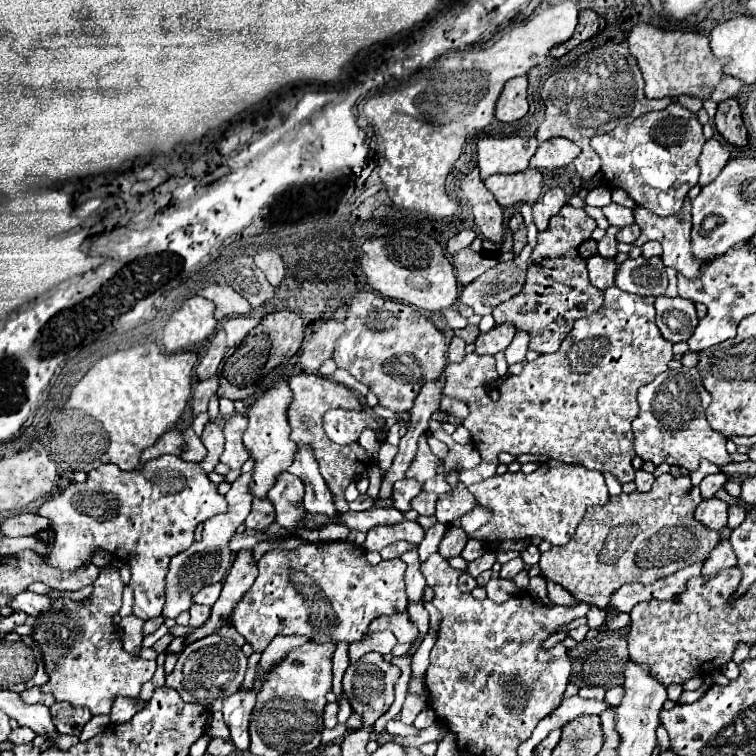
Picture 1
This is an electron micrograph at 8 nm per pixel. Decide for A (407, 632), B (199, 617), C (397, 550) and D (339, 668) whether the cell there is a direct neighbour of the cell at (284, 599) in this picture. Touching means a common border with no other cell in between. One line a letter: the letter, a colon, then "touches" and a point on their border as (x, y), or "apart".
A: touches (382, 615)
B: apart
C: touches (391, 559)
D: touches (343, 641)

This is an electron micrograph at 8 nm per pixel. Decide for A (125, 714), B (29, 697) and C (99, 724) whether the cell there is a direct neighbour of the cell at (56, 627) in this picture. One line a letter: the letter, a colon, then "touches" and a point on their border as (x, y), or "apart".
A: touches (118, 697)
B: touches (48, 693)
C: touches (100, 714)

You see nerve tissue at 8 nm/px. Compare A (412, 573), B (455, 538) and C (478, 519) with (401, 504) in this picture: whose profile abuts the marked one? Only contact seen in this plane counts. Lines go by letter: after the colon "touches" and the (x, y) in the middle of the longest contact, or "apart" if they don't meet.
A: apart
B: apart
C: apart

